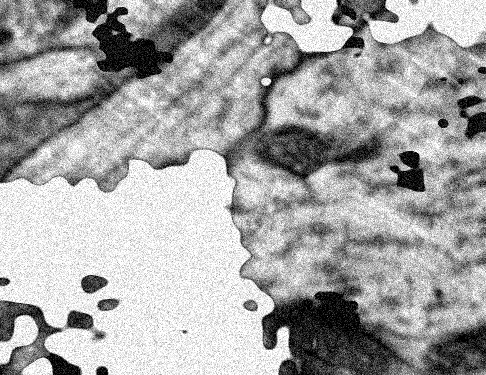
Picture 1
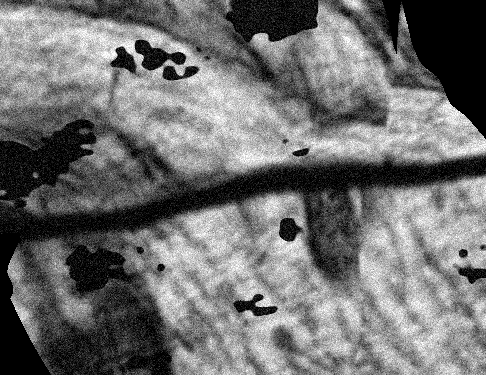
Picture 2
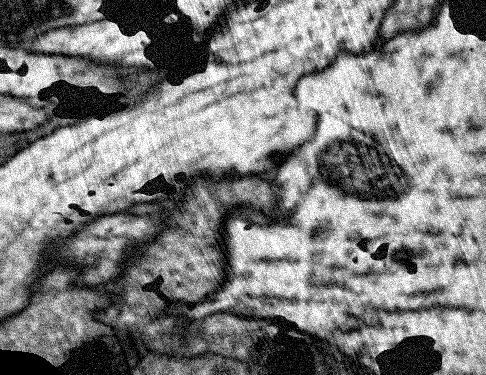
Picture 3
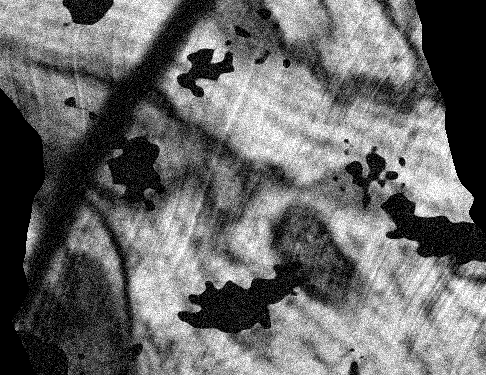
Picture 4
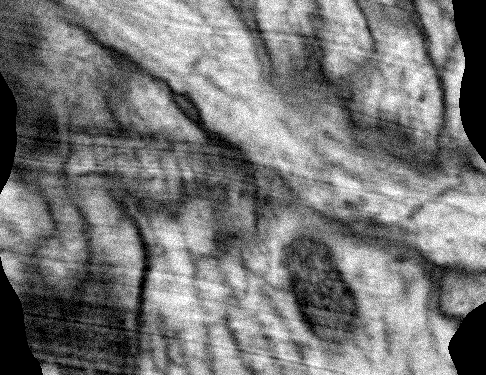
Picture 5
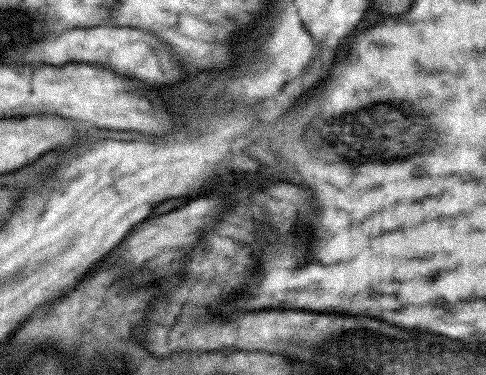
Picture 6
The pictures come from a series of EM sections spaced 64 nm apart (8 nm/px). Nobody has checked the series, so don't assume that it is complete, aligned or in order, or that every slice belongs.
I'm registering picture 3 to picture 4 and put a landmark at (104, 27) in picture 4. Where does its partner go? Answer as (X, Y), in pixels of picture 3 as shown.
(25, 229)

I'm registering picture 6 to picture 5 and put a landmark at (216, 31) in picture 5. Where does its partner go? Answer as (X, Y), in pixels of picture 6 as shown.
(96, 169)

